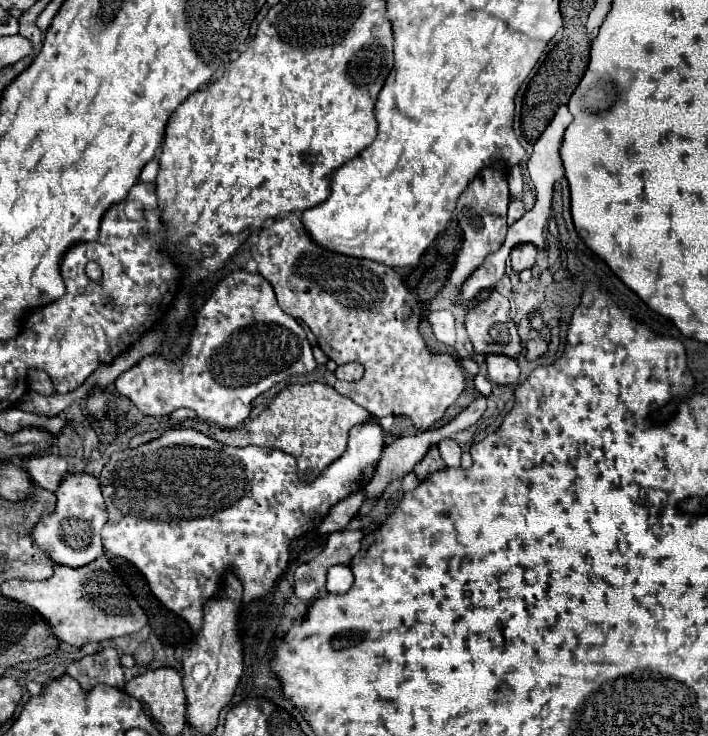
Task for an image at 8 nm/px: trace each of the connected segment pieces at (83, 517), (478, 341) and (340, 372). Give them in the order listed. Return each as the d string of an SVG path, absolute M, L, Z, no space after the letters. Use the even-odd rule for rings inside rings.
M77 472L77 474L65 474L57 492L57 508L55 514L45 516L37 528L33 530L33 540L41 550L45 550L55 564L81 568L99 556L105 556L103 544L101 544L101 528L107 522L107 510L101 496L99 480L91 474Z
M495 290L485 302L467 312L465 328L479 354L505 354L511 358L521 354L521 338L509 314L509 300Z
M343 364L335 370L335 376L339 380L345 380L345 382L355 382L355 380L361 380L363 378L363 366L361 364Z

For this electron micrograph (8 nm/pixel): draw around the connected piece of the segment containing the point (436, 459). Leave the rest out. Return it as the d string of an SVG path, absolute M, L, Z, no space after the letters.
M431 446L431 450L427 452L427 456L415 466L413 472L417 474L419 480L425 480L429 474L433 474L433 472L437 472L441 468L445 468L445 462L441 460L441 456L437 452L437 446Z

